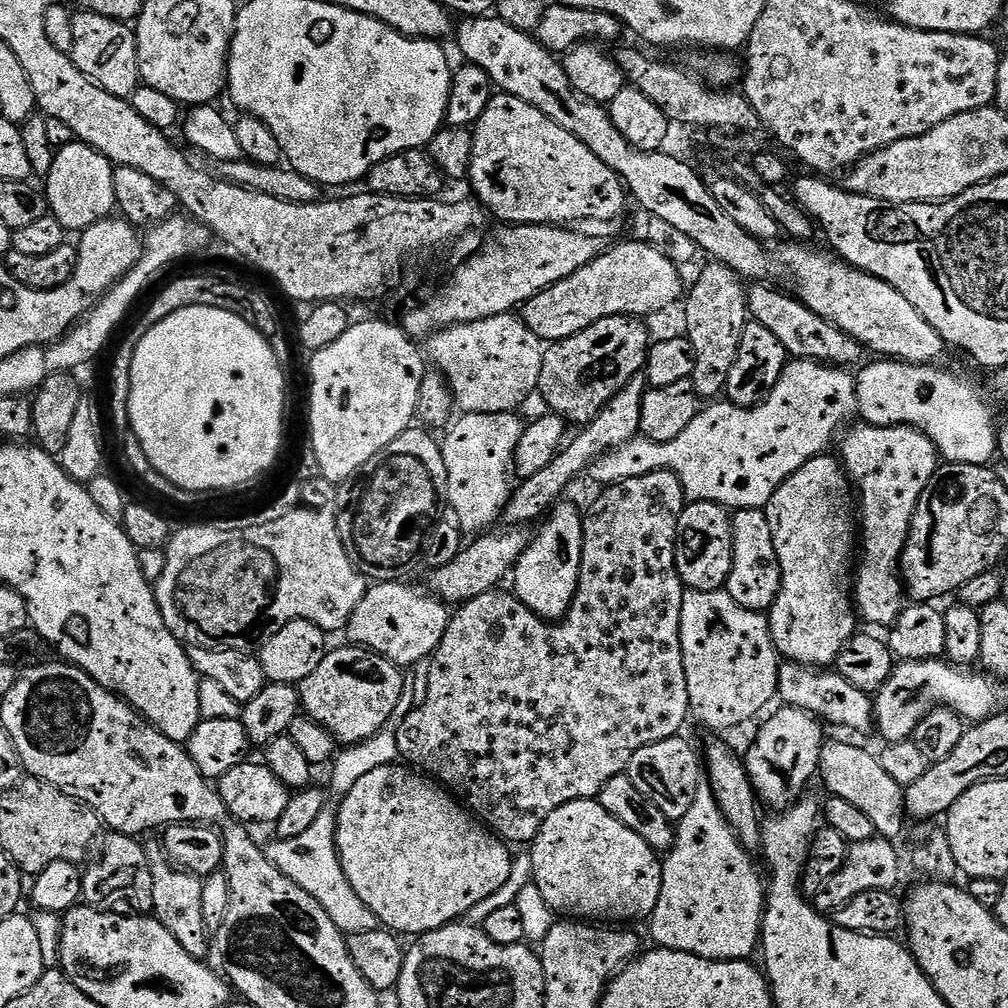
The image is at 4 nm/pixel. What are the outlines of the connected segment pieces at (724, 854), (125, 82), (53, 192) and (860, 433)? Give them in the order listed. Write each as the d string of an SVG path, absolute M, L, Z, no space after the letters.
M700 783L694 806L686 810L675 829L676 841L662 860L662 894L658 894L658 906L654 906L650 917L651 943L707 960L748 960L762 940L766 884L765 881L760 881L760 876L752 865L753 857L748 849L741 846L730 822L726 822L707 783Z
M87 10L77 11L72 21L74 46L70 55L74 66L78 66L78 70L82 70L82 74L89 76L99 88L104 88L106 94L114 94L123 100L137 95L142 81L138 70L135 31L123 20L106 18Z
M73 142L59 149L54 158L54 166L50 166L46 184L51 215L56 216L69 233L82 233L99 220L109 219L116 208L114 166L88 144Z
M861 423L859 427L845 438L838 451L844 471L858 493L858 524L862 529L862 551L854 572L854 603L863 623L865 620L868 624L891 626L906 604L900 555L904 553L918 498L934 478L942 457L926 433L907 424L876 428Z

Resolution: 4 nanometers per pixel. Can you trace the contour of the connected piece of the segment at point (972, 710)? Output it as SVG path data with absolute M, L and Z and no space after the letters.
M943 659L938 660L910 660L907 662L900 662L893 667L892 670L892 677L886 682L886 686L882 686L882 690L878 693L875 693L874 696L874 711L876 714L876 723L875 727L878 729L880 728L880 732L882 735L885 736L885 741L888 742L899 742L902 740L907 740L912 735L912 731L918 727L921 722L924 721L926 718L926 714L930 714L932 711L935 710L938 706L943 706L945 708L953 708L953 710L958 713L958 715L964 717L965 721L968 722L979 722L984 720L987 716L991 716L993 712L997 711L998 704L996 704L996 688L994 685L991 684L993 681L989 679L987 675L979 676L978 673L972 672L976 670L969 670L967 667L964 666L957 666L951 662L945 662Z

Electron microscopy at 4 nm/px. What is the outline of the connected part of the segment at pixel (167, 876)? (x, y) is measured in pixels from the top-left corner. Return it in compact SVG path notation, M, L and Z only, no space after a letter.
M149 851L148 860L152 863L152 876L154 878L152 912L156 920L162 922L162 926L166 926L170 930L170 934L174 934L174 938L178 938L178 942L182 946L182 950L186 950L186 954L190 954L196 960L207 961L209 959L208 952L210 956L210 929L206 926L206 918L202 918L203 879L195 876L192 872L186 872L182 868L177 868L163 851Z

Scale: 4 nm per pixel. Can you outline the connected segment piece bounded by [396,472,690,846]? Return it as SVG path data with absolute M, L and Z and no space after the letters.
M651 472L638 478L626 478L626 482L607 485L601 492L604 493L589 506L588 512L586 508L580 577L572 605L565 616L555 622L544 620L530 611L511 591L505 590L478 594L478 598L459 605L449 615L446 634L427 665L430 682L426 686L426 700L415 705L411 709L413 712L409 711L396 724L399 759L447 788L473 816L483 821L501 840L513 845L531 845L546 818L550 818L558 806L566 806L575 800L597 799L602 786L606 786L610 778L627 773L630 758L634 758L642 746L681 735L685 731L684 723L690 720L686 670L682 662L682 646L686 641L680 634L686 589L676 565L678 522L686 503L682 482L673 472Z

